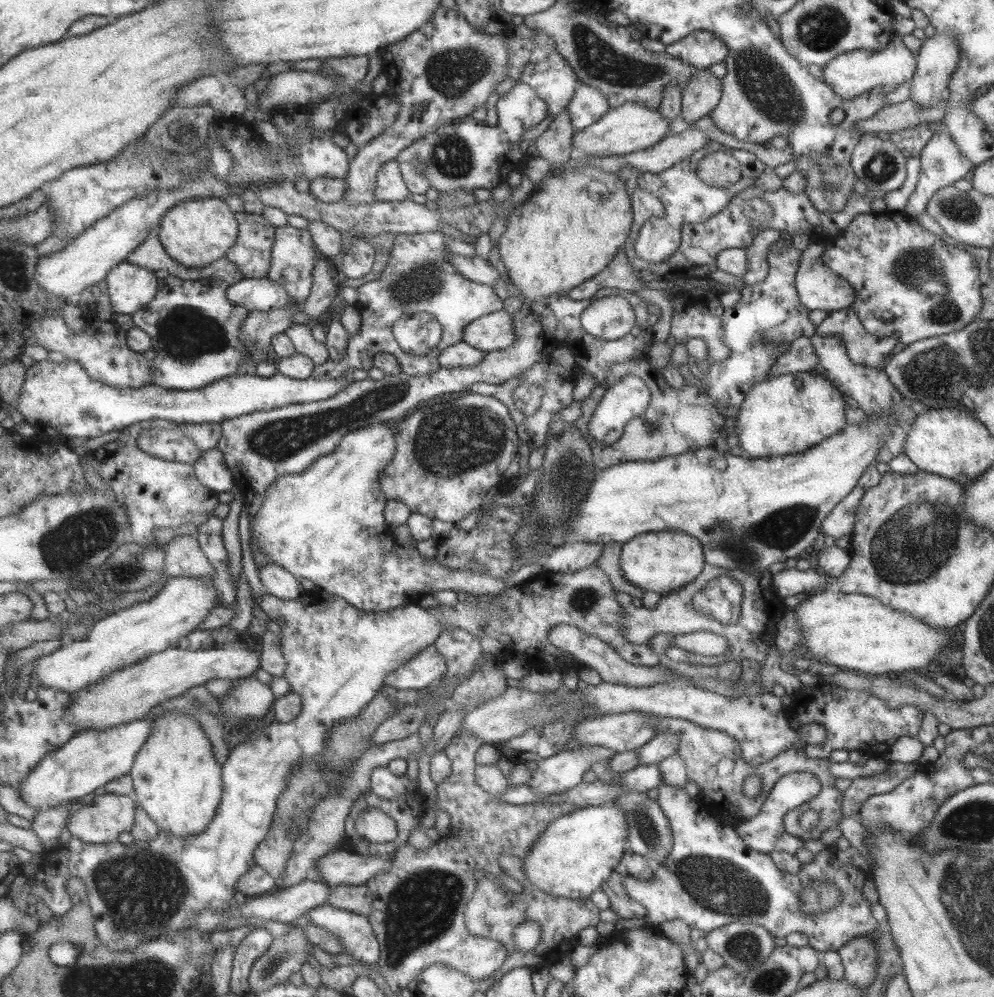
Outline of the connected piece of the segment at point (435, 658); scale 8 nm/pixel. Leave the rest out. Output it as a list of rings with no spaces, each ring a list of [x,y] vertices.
[[[430,644],[387,674],[383,686],[391,686],[396,690],[425,689],[445,673],[445,659],[437,652],[435,644]]]

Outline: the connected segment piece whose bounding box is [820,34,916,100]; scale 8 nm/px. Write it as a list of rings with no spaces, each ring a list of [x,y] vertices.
[[[897,34],[891,37],[883,50],[857,49],[850,53],[838,54],[821,67],[821,81],[828,84],[835,94],[847,100],[870,91],[874,86],[895,84],[897,88],[903,82],[910,82],[915,70],[916,57],[905,48],[900,37]]]

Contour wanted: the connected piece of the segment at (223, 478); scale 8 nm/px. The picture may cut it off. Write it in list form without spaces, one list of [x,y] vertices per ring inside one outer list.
[[[217,447],[205,451],[194,467],[198,479],[216,493],[230,492],[236,485],[226,455]]]

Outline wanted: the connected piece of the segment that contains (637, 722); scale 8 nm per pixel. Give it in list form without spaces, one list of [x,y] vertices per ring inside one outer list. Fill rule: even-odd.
[[[625,712],[583,720],[575,726],[571,737],[578,744],[602,746],[614,753],[629,752],[654,738],[655,726],[655,719],[647,719],[641,712]]]

